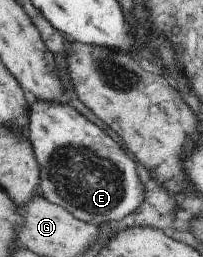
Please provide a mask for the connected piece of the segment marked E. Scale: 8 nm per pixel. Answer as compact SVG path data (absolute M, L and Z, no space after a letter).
M29 98L28 105L25 134L39 167L40 195L50 203L65 209L72 217L95 226L122 219L140 205L143 198L143 183L139 180L135 163L102 129L63 101L49 102Z

